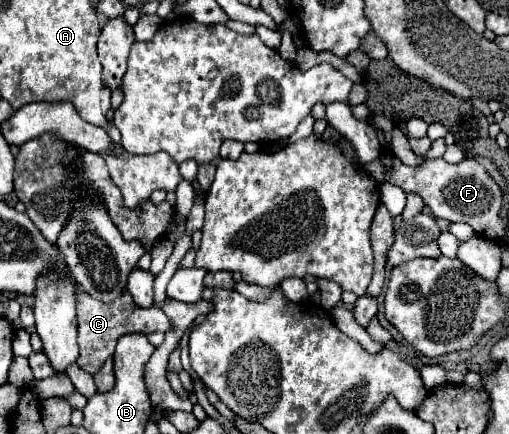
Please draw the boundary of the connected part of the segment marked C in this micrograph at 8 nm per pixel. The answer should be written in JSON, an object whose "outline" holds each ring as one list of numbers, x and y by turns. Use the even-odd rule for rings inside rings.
{"outline":[[124,292,120,298,116,298,114,302,100,302,90,298,88,294,78,296,78,346,80,346,80,356,76,360,76,364,86,370,88,374,96,374,102,364,114,354,116,348,116,340,124,334,134,334,134,332,166,332,166,328,170,328,170,318,156,306,152,308,138,308,132,302,132,296,128,292]]}

